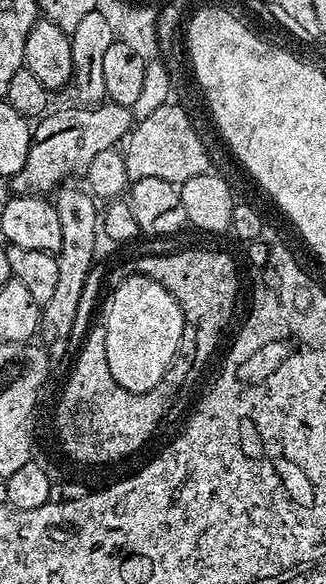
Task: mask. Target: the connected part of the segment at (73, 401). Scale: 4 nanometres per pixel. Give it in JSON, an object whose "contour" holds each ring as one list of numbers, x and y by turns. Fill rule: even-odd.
{"contour":[[96,317,66,380,56,406,54,420,58,438,69,458,80,464,108,464,138,451,165,419,174,393,196,368,197,331,185,323,179,348,163,380,146,392,128,391,119,386,110,371,106,353,106,324]]}

